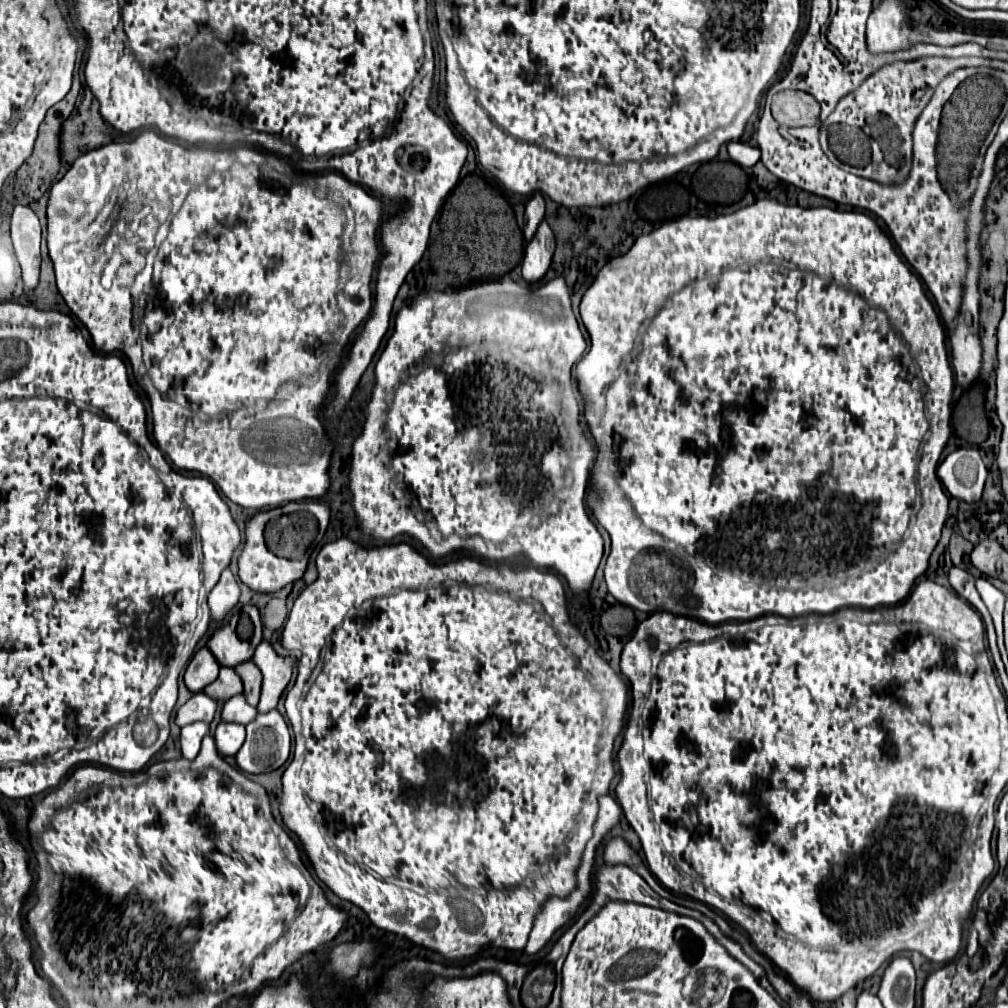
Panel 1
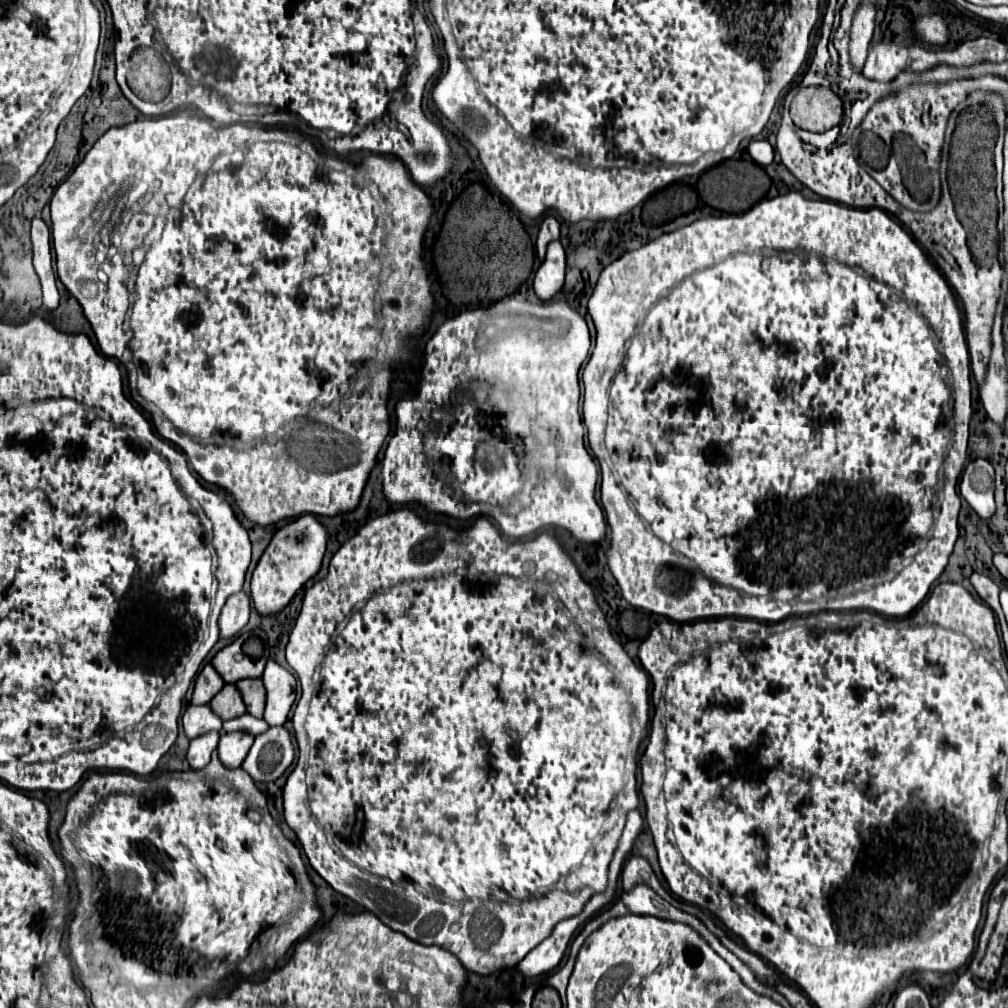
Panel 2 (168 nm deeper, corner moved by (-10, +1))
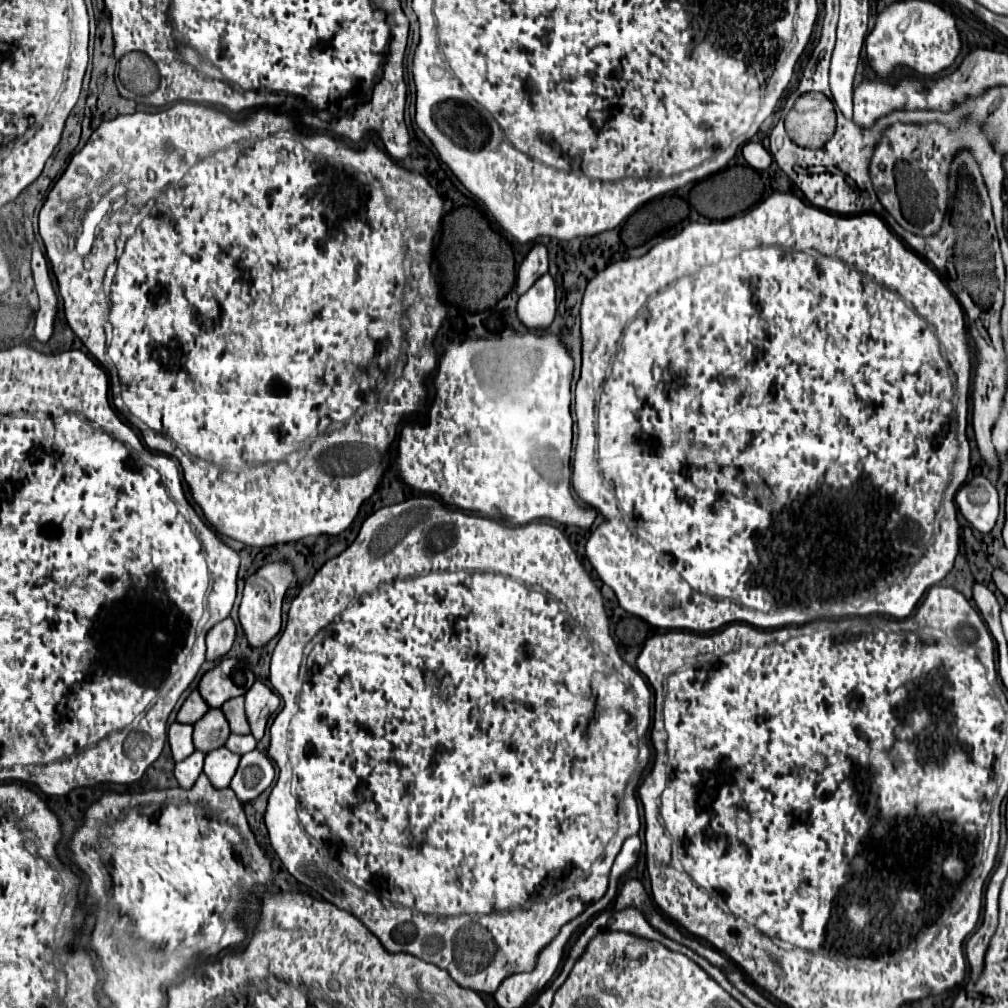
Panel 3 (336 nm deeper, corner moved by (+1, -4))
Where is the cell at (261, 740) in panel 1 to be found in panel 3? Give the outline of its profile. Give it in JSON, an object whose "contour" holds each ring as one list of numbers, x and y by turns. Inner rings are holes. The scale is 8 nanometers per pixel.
{"contour":[[255,748,241,756,237,774,231,780,231,788,241,802,249,802,255,800,263,790,267,790,273,778,275,778,275,768,269,756]]}

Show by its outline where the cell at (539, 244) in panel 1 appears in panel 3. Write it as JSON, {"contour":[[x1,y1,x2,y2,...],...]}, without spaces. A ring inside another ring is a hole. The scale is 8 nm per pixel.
{"contour":[[543,274,517,304,517,316,527,328,547,328,555,318,555,282]]}

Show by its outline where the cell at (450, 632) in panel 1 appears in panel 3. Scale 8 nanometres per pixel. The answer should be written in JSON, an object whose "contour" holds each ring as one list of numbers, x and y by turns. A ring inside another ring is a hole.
{"contour":[[415,496,401,504,377,510,363,522,355,542,339,556,327,560,313,576,313,580,305,584,297,598,291,602,287,626,271,656,269,680,283,698,283,710,275,716,271,726,269,756,279,766,279,778,269,794,265,824,269,830,269,842,281,858,283,866,299,882,317,890,327,902,333,902,335,906,357,914,357,918,365,922,365,926,381,940,387,950,409,952,425,962,445,968,457,984,469,990,493,994,493,990,497,990,497,986,509,974,531,970,539,950,559,934,561,926,579,916,589,904,597,902,605,894,611,864,623,840,629,834,639,832,636,790,652,756,650,740,646,737,651,725,650,687,634,667,623,662,618,644,610,635,610,619,603,608,603,596,577,560,577,554,573,552,569,540,557,526,533,522,527,526,509,528,491,518,449,510,447,506,441,506,441,502,437,502,433,496],[321,630,325,630,325,638,321,646,315,646,313,654,307,656,307,672,299,690,299,668,303,662,305,644],[605,654,609,654,609,658,605,658],[611,662,617,666,615,670],[635,730,638,732,638,740],[637,750,638,763,633,774],[289,774,293,774,291,786],[623,790,625,793,621,798],[619,822,625,824,621,826,623,830,619,830],[309,834,317,840,317,846,313,846,313,838,309,838],[603,850,603,862,595,863,601,858],[315,866,321,868,325,876,311,876,309,870],[333,866,341,870,341,878,351,882,347,888,335,882,329,884,333,878,329,876,327,868,333,870],[357,886,365,890,365,898,359,896,361,892],[419,910,429,912,435,918,445,916,445,924,437,926,429,922],[451,916,457,916,457,920,453,922],[435,936,447,940,443,944,435,944]]}

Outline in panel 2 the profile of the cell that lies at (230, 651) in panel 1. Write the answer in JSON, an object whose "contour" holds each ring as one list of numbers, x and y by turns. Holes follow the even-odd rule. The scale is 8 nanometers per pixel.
{"contour":[[234,639,230,645,214,655,212,667,218,671,224,683,238,683,240,679,262,677,264,659,252,661,248,655,242,653,242,639]]}

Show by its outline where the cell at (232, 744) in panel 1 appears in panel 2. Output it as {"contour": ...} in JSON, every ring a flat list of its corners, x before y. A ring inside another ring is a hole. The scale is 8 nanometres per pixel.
{"contour":[[224,733,220,737,218,745,218,757,224,767,238,769,248,755,248,749,252,747,254,737,248,733]]}

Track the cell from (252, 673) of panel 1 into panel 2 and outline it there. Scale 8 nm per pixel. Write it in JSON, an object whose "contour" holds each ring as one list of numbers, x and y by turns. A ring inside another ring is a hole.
{"contour":[[242,679,242,681,236,683,236,687,240,689,240,695,244,697,246,711,252,717,262,717,264,699,266,699,266,691,264,691,264,685,262,685,262,679]]}

